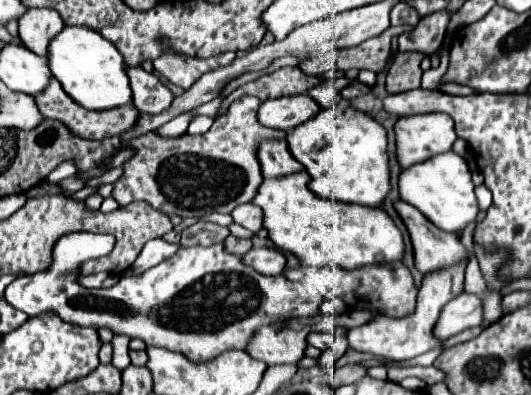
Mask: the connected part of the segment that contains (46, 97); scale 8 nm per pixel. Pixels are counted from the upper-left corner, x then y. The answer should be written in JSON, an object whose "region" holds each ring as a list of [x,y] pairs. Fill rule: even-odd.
{"region":[[[52,79],[52,83],[48,85],[46,91],[42,91],[40,95],[34,97],[38,103],[40,113],[46,119],[58,119],[62,121],[74,135],[84,137],[84,139],[106,139],[106,137],[120,137],[124,135],[124,131],[130,131],[136,125],[136,119],[140,119],[140,111],[136,111],[136,107],[124,105],[124,107],[116,107],[110,111],[86,111],[84,107],[80,107],[78,103],[74,103],[60,87],[60,83],[56,83],[56,79]]]}

